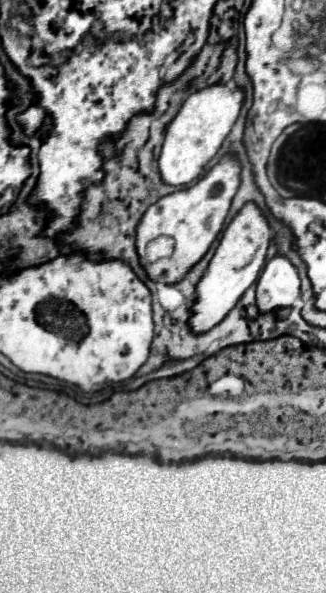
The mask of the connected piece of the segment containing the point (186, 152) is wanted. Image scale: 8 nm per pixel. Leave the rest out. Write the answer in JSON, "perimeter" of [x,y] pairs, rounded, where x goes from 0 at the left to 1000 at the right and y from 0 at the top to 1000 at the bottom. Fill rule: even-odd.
{"perimeter":[[[650,143],[613,150],[571,167],[552,191],[509,221],[509,238],[485,268],[485,285],[503,309],[534,315],[564,315],[620,295],[626,282],[669,258],[718,204],[730,201],[742,170],[748,157],[736,150],[706,150],[693,143]]]}

